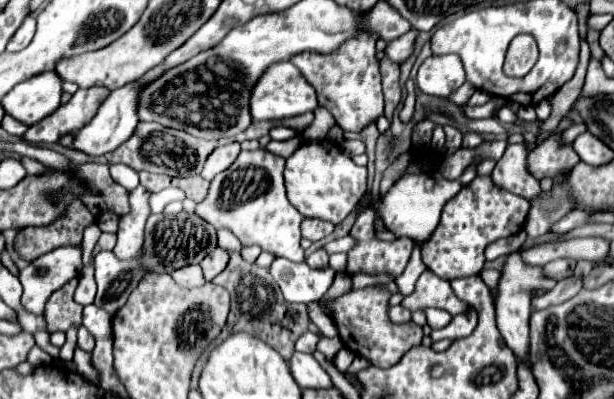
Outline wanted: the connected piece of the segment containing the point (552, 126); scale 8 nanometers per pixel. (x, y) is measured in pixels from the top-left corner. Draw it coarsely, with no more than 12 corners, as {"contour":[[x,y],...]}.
{"contour":[[580,46],[580,64],[562,90],[550,96],[552,114],[540,136],[554,132],[584,84],[590,48]]}

